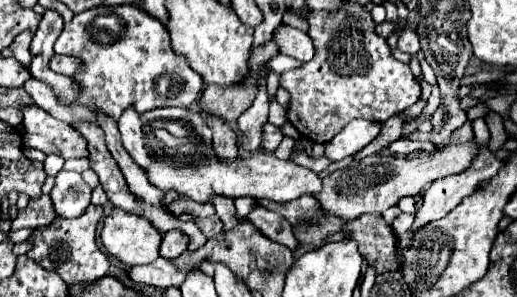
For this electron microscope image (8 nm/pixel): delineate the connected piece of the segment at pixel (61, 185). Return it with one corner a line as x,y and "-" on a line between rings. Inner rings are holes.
60,170
56,174
50,198
56,218
76,218
82,216
90,204
90,186
78,172

